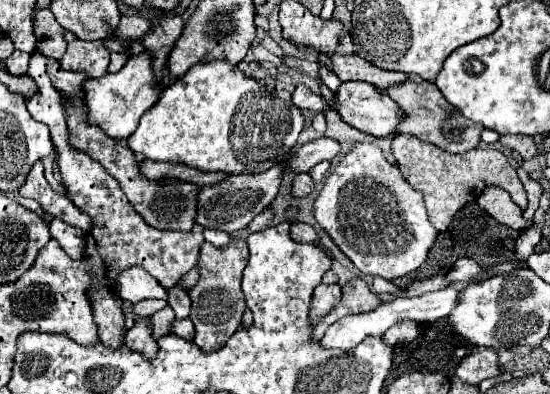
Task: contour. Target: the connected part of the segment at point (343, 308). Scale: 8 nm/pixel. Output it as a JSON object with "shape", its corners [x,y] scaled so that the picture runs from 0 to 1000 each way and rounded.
{"shape":[[[647,703],[647,708],[629,713],[629,723],[622,723],[622,759],[611,769],[611,779],[600,784],[596,805],[589,805],[589,810],[575,825],[575,835],[571,835],[571,860],[582,865],[582,855],[589,850],[589,840],[593,840],[604,820],[618,815],[622,805],[644,799],[644,794],[665,794],[669,784],[680,784],[687,769],[691,769],[691,754],[680,749],[680,744],[669,734],[669,723],[665,723],[662,708]]]}

